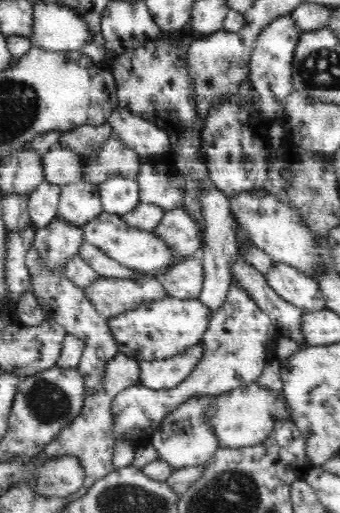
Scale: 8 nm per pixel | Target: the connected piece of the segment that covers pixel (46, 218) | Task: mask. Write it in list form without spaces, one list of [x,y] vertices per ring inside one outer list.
[[[41,183],[28,195],[30,223],[35,230],[47,227],[57,217],[61,185]]]

